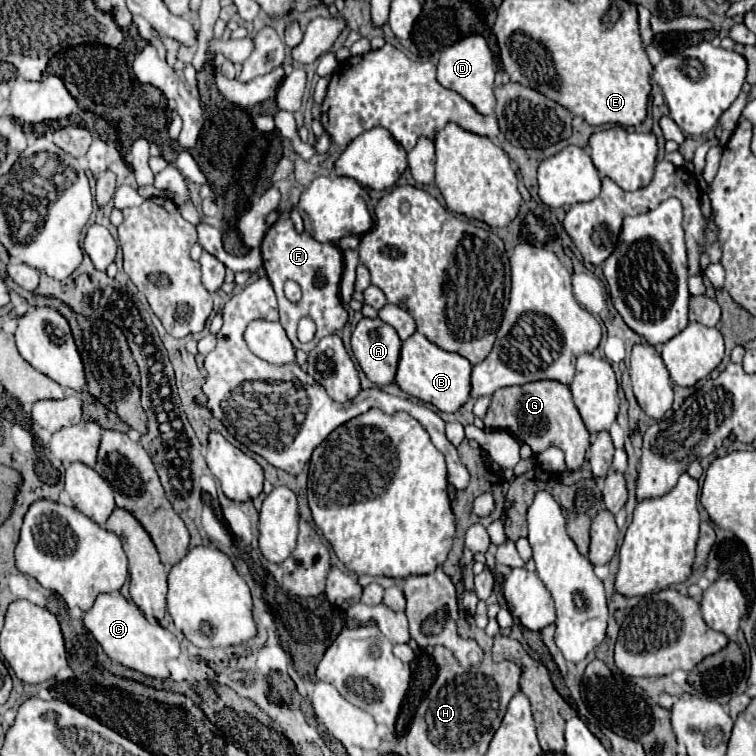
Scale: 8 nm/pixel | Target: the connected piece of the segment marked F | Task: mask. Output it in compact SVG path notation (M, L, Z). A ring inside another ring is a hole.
M285 210L285 212L281 212L279 220L267 230L267 234L261 242L261 254L263 254L263 268L275 288L275 294L279 300L281 324L295 348L311 352L321 338L325 338L327 334L339 332L347 324L349 314L345 310L345 304L339 298L339 282L341 282L341 274L343 274L343 252L339 250L339 246L335 242L315 242L315 238L311 238L311 234L307 234L307 232L299 234L289 218L289 210ZM285 280L295 280L301 286L303 296L299 302L289 302L283 296ZM303 316L313 318L313 322L317 324L317 336L309 344L301 344L297 340L297 322Z

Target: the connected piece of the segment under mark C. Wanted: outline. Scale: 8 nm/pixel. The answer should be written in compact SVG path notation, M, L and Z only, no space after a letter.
M119 592L97 596L93 608L85 614L83 622L113 662L119 662L145 676L167 678L167 662L179 656L179 640L175 638L175 634L161 628L159 624L153 626L151 622L147 622L147 618L135 606L135 602L123 598Z

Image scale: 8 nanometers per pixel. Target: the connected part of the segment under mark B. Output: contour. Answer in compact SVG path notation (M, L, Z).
M415 332L411 338L403 342L395 382L409 396L433 404L441 412L457 412L471 398L471 368L473 366L467 358L441 350L439 346L429 342L423 334Z

